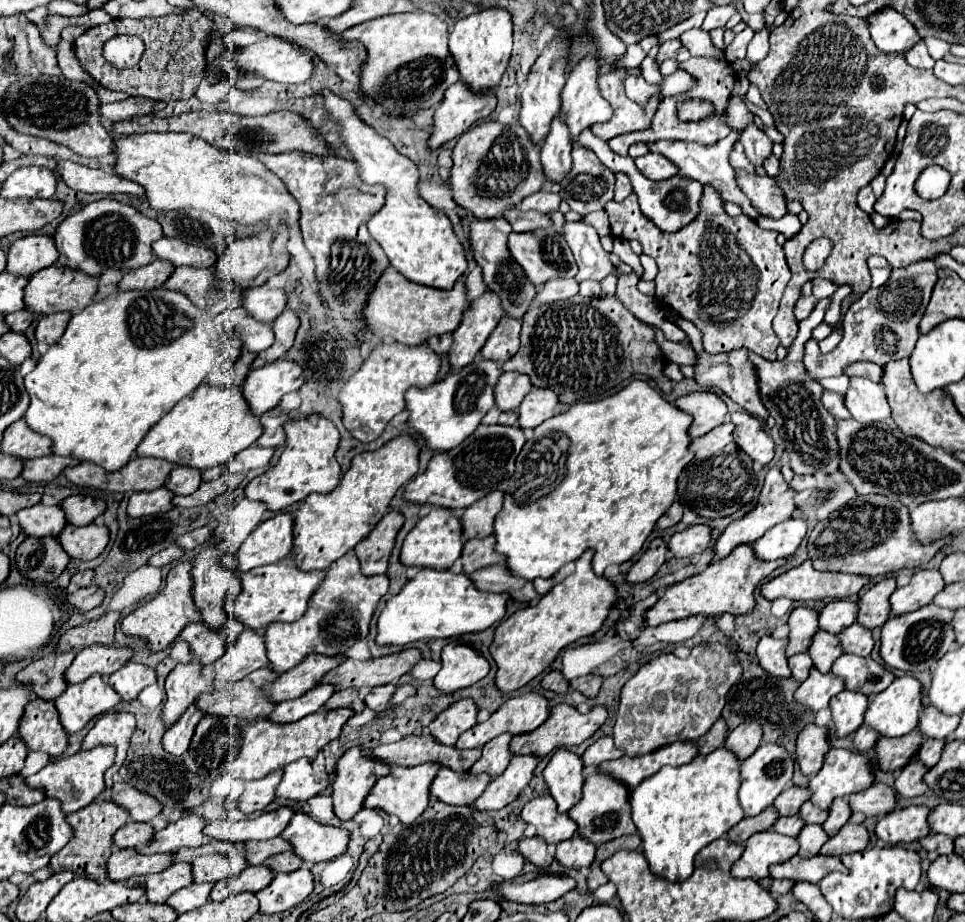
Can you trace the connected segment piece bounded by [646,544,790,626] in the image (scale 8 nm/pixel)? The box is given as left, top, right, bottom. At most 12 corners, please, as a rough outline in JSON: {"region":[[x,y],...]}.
{"region":[[740,544],[666,588],[646,626],[752,612],[756,586],[790,558]]}

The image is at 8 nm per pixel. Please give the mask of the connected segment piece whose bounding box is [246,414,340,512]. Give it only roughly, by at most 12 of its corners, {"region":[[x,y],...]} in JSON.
{"region":[[288,420],[278,464],[246,484],[274,512],[340,482],[340,432]]}

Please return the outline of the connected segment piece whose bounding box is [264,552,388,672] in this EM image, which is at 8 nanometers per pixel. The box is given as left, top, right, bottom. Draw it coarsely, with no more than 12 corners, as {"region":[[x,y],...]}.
{"region":[[346,552],[300,620],[264,630],[270,668],[368,636],[386,574]]}

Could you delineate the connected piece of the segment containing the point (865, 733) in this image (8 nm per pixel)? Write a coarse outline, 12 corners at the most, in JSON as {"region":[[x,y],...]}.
{"region":[[862,724],[854,732],[858,752],[870,750],[878,740],[878,732]]}

